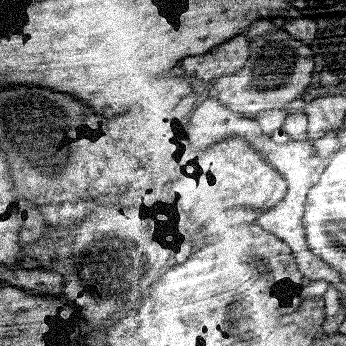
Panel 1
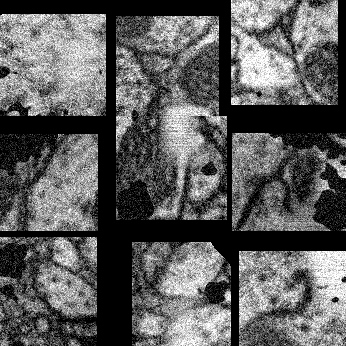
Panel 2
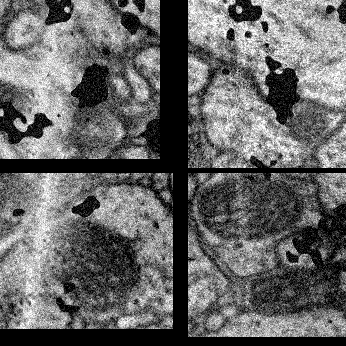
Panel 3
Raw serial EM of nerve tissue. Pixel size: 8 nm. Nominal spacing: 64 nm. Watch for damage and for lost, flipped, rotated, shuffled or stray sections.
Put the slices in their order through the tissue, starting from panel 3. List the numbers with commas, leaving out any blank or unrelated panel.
3, 2, 1

